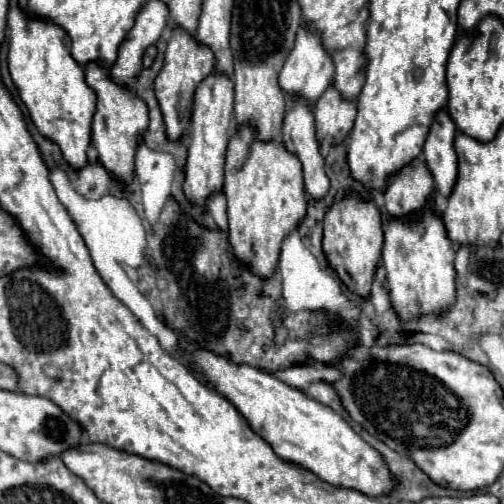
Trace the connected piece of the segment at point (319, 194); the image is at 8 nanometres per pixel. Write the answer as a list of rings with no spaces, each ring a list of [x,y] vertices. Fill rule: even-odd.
[[[295,103],[295,107],[289,107],[283,121],[281,143],[289,153],[299,157],[303,165],[305,191],[309,197],[315,201],[323,199],[329,191],[329,179],[325,175],[325,159],[319,151],[319,143],[315,143],[313,111],[299,107],[299,103]]]

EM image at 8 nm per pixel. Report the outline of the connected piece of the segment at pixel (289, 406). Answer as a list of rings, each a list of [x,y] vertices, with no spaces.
[[[187,343],[179,345],[193,355],[195,363],[191,369],[203,373],[205,379],[237,407],[237,411],[249,421],[251,429],[261,435],[281,459],[313,471],[329,485],[355,489],[369,497],[383,497],[395,489],[397,483],[385,459],[375,447],[357,435],[339,413],[309,399],[305,393],[285,385],[267,371],[259,371],[251,365],[235,365],[229,359],[211,355],[211,351],[195,351],[195,347],[187,347]]]

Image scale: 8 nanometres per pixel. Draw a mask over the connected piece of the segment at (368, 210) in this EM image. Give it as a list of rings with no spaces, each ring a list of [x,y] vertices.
[[[345,193],[325,215],[323,251],[329,267],[339,275],[345,287],[363,299],[367,299],[371,293],[373,275],[381,261],[381,247],[383,247],[383,229],[377,205],[361,201],[355,193]]]

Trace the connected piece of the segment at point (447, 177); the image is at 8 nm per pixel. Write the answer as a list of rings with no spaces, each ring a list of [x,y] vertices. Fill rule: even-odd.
[[[439,111],[423,147],[423,159],[435,179],[437,193],[443,197],[451,195],[457,179],[457,155],[453,147],[455,135],[457,125],[447,111]]]

